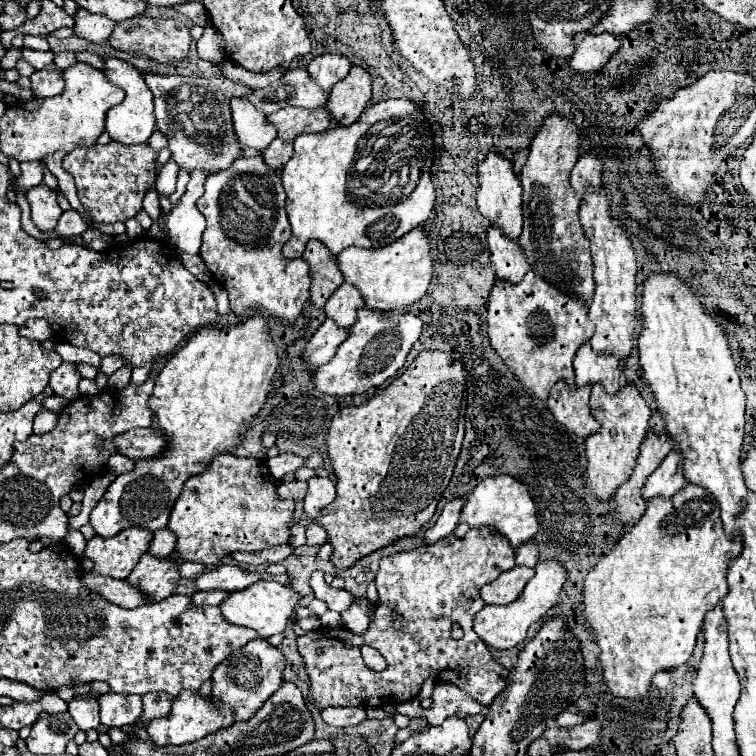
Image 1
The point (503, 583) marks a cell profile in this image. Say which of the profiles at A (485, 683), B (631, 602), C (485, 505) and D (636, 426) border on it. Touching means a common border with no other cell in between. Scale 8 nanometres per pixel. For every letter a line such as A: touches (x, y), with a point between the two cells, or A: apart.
A: touches (492, 581)
B: apart
C: apart
D: apart

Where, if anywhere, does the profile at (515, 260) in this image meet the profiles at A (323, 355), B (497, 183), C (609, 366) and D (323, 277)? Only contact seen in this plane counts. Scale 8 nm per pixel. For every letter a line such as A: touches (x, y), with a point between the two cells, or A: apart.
A: apart
B: touches (502, 232)
C: apart
D: apart

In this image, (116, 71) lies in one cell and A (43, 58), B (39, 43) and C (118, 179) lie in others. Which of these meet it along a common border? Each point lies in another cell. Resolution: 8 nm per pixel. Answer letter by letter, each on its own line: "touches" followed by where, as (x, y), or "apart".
A: apart
B: apart
C: touches (126, 145)

